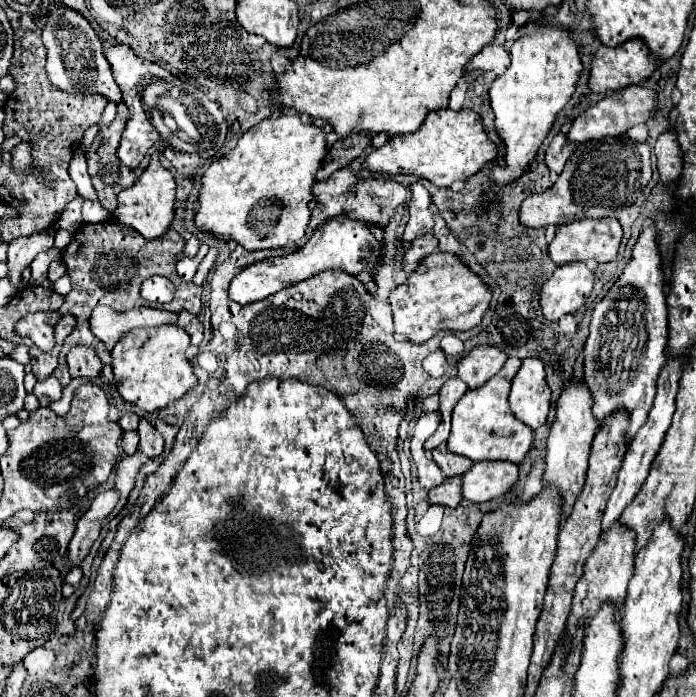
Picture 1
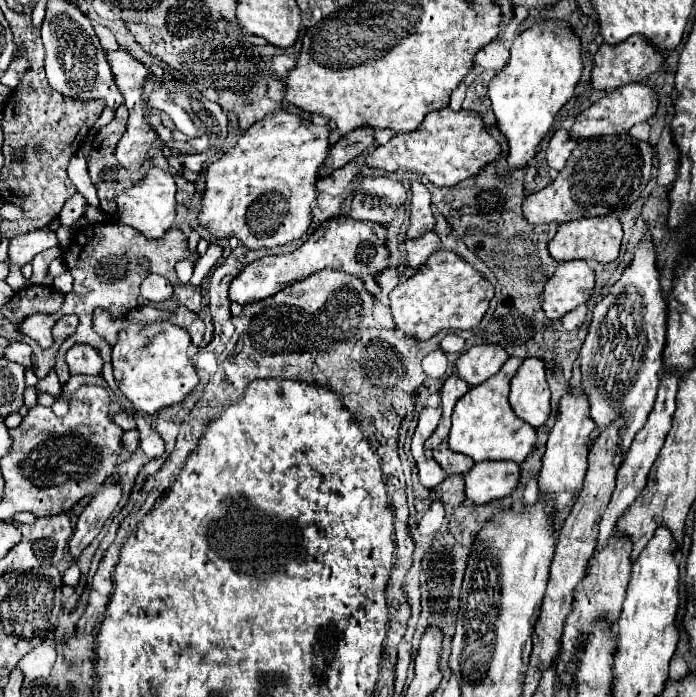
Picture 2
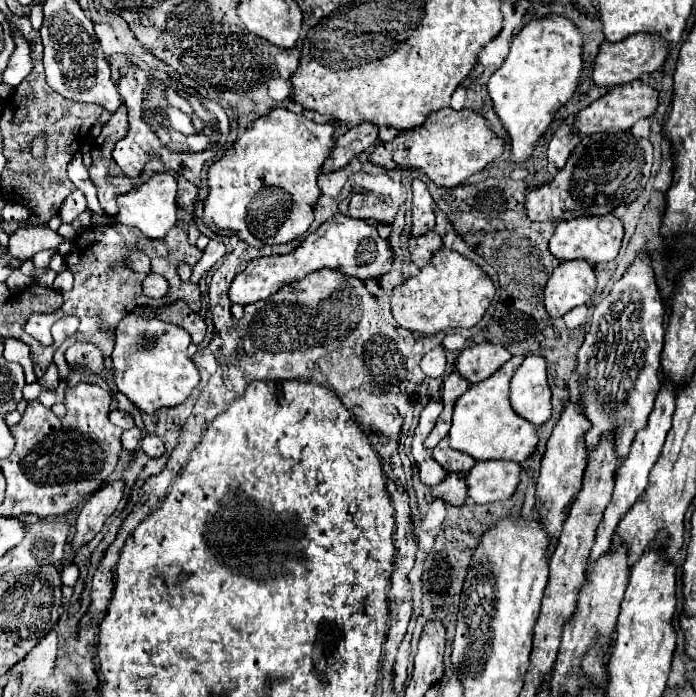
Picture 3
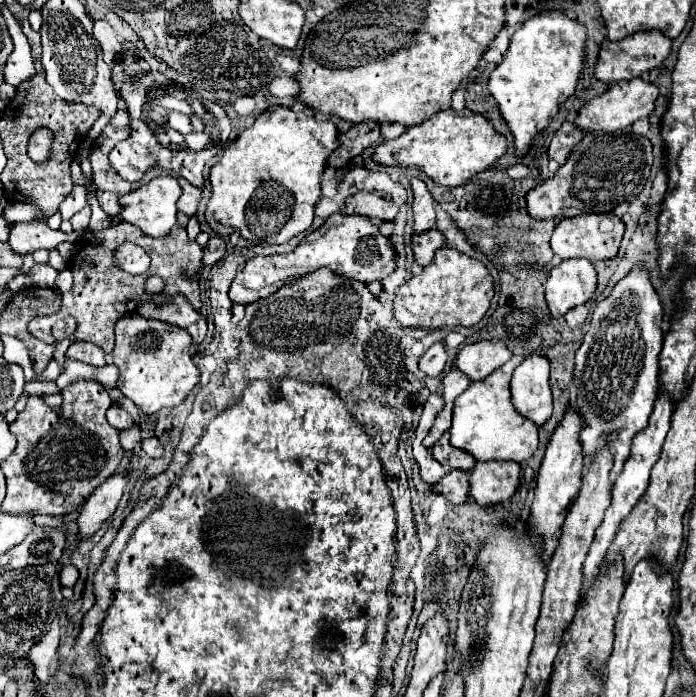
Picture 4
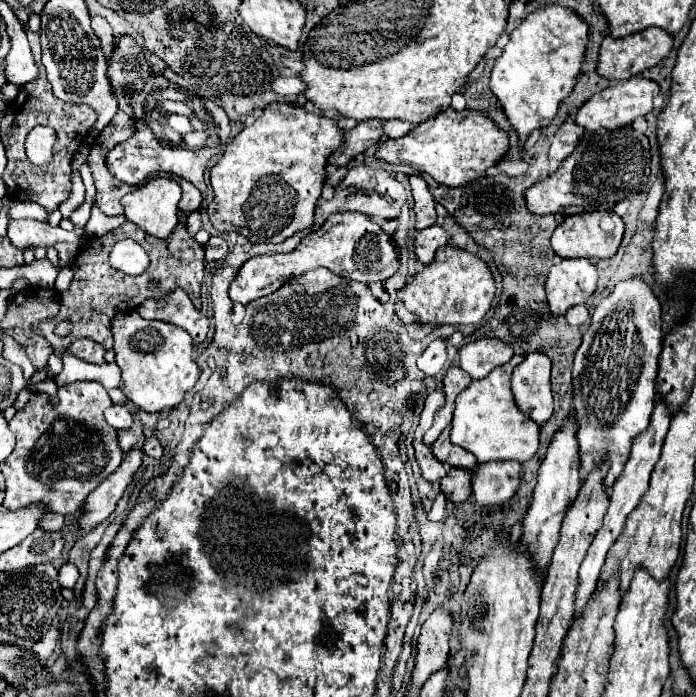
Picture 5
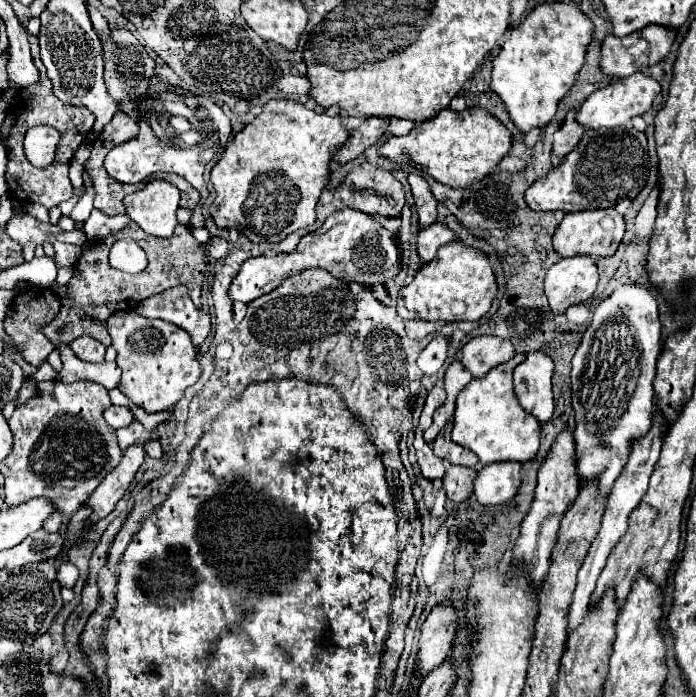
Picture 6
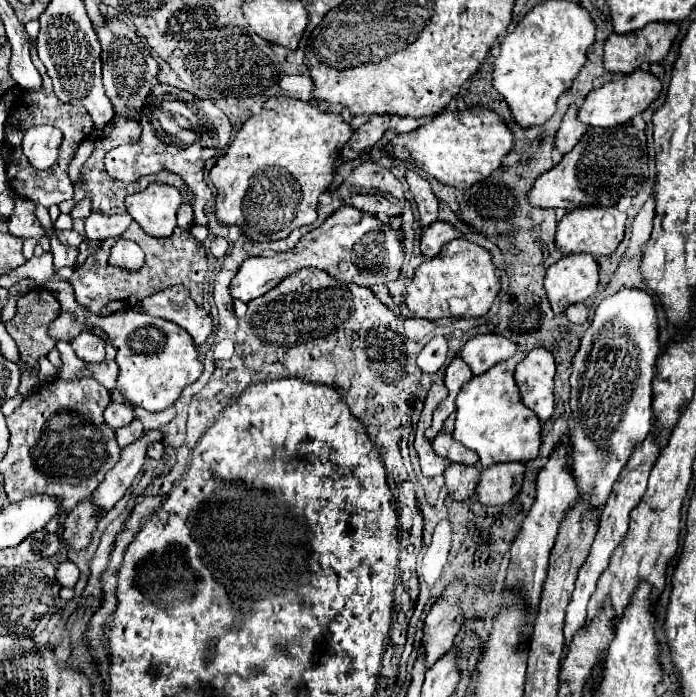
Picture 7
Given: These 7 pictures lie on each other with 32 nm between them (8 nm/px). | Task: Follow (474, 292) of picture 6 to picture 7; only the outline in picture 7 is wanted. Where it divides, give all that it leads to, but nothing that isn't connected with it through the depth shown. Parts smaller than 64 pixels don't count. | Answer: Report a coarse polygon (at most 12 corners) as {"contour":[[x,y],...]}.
{"contour":[[454,238],[404,290],[404,318],[476,318],[500,292],[492,254]]}

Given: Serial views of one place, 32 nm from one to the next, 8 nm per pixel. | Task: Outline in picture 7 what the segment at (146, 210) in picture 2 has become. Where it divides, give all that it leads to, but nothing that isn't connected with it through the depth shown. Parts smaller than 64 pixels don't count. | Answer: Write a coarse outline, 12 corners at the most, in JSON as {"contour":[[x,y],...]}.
{"contour":[[152,184],[126,198],[128,214],[150,236],[172,236],[178,188]]}

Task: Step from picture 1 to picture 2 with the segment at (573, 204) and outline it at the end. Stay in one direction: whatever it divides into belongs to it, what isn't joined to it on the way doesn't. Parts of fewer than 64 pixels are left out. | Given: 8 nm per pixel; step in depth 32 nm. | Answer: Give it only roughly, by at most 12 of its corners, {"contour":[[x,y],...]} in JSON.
{"contour":[[586,138],[550,186],[530,224],[608,216],[650,180],[650,142]]}

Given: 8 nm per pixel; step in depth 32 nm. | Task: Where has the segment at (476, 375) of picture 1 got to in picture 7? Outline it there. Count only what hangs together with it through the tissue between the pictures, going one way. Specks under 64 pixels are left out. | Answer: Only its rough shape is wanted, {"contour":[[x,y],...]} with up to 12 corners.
{"contour":[[476,334],[460,350],[474,374],[508,360],[516,344],[498,334]]}

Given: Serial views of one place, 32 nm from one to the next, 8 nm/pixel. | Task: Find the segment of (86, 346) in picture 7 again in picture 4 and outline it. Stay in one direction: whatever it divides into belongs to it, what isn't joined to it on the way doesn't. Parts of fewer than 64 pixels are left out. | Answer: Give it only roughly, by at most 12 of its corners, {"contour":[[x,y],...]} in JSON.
{"contour":[[86,340],[74,342],[66,356],[104,366],[104,350]]}

